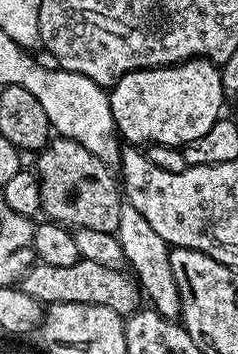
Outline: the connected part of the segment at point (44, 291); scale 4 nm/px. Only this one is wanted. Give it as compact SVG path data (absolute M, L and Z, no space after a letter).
M80 260L70 267L49 267L35 263L28 268L21 278L21 288L25 295L33 295L44 306L57 303L93 303L101 307L109 307L113 311L130 315L140 308L141 290L136 278L123 274L122 268L110 269L101 263Z

